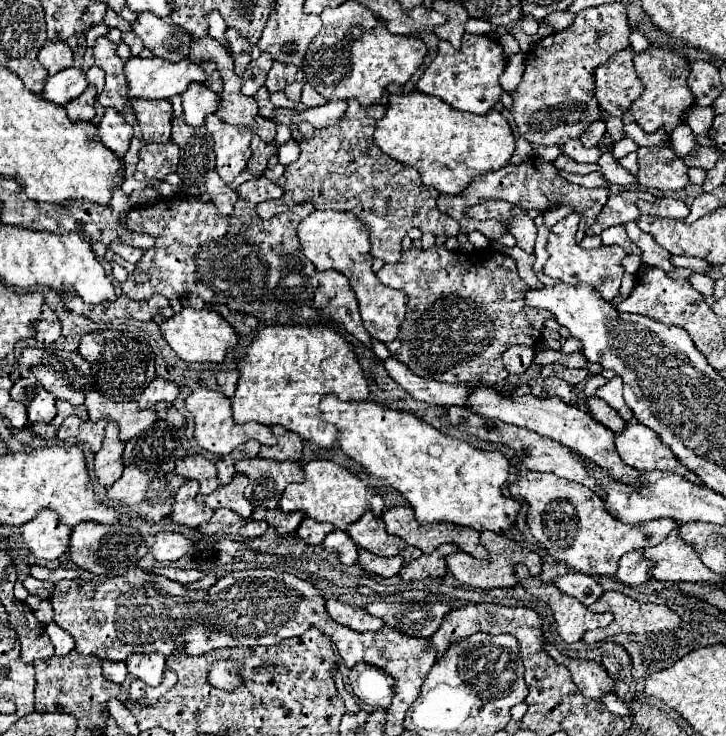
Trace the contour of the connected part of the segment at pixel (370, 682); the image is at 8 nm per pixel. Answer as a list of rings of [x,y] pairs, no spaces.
[[[360,663],[350,671],[348,681],[350,681],[352,693],[364,705],[386,709],[392,703],[394,679],[386,671],[368,663]]]

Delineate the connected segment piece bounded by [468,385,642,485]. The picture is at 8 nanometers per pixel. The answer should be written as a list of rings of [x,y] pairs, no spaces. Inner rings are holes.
[[[478,385],[470,391],[470,405],[468,409],[472,409],[474,413],[482,415],[482,417],[490,417],[490,419],[500,419],[504,423],[512,423],[530,431],[536,431],[538,435],[550,437],[558,443],[562,443],[564,447],[576,451],[578,455],[586,457],[588,461],[592,461],[596,467],[608,471],[608,475],[616,481],[622,483],[630,483],[630,485],[642,485],[640,483],[640,471],[624,465],[624,461],[620,459],[620,455],[616,453],[614,447],[614,431],[606,429],[602,423],[598,423],[588,411],[572,407],[568,403],[564,403],[558,397],[550,397],[550,399],[538,399],[532,395],[522,395],[522,397],[514,397],[514,395],[500,395],[496,389],[488,389],[484,385]]]

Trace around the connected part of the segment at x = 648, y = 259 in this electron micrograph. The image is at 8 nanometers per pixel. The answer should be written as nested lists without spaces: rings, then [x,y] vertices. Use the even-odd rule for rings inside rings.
[[[636,221],[626,223],[626,231],[628,231],[628,237],[642,249],[642,261],[644,263],[648,263],[652,267],[660,267],[666,273],[674,271],[674,265],[670,263],[670,253],[664,247],[660,247],[648,233],[638,229]]]

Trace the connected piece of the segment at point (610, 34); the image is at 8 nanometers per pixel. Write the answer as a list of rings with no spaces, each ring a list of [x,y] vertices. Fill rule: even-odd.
[[[616,1],[582,9],[568,29],[540,39],[526,57],[522,83],[514,95],[512,117],[518,133],[534,145],[562,145],[568,139],[578,139],[590,123],[600,119],[594,95],[594,71],[608,57],[626,49],[628,37],[626,7]]]

